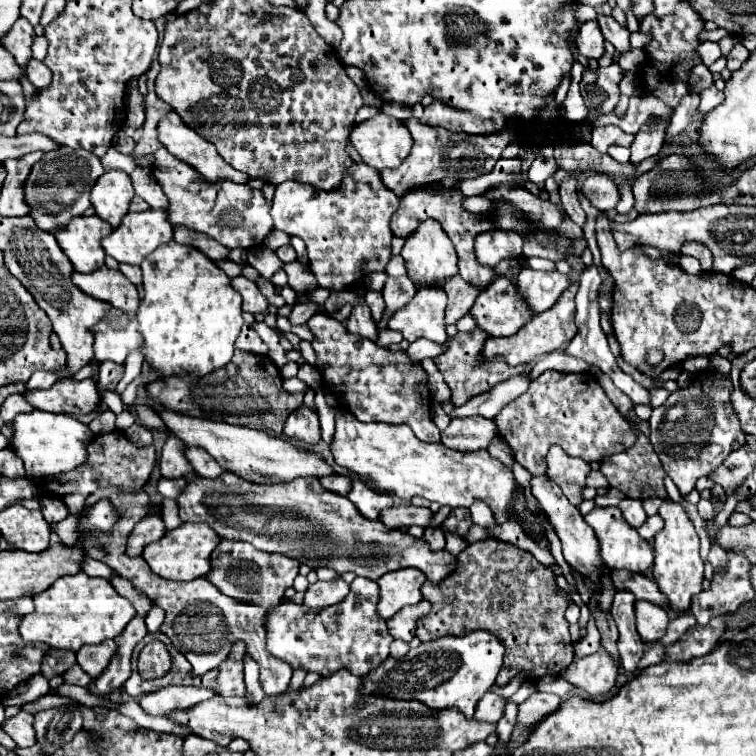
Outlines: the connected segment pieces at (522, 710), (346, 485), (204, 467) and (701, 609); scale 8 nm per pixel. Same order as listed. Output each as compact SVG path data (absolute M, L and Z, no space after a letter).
M535 690L523 704L519 704L519 714L517 714L517 726L513 730L511 742L509 742L509 752L513 748L517 748L525 736L527 736L527 728L535 726L537 720L545 718L545 714L557 710L557 706L561 704L561 698L557 694L549 694L549 692L539 692Z
M341 474L325 476L325 478L321 478L321 486L325 486L325 490L333 490L335 494L347 496L347 492L351 490L351 478L341 476Z
M185 446L185 458L189 458L193 470L205 478L217 478L223 472L223 468L211 458L211 454L197 446Z
M727 550L727 568L713 576L711 588L693 596L691 610L701 626L705 626L713 616L731 614L743 602L749 602L755 596L755 590L749 582L751 562L737 554L735 550Z

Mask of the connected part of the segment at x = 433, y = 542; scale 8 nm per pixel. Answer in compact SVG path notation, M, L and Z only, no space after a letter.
M425 528L425 536L423 538L429 542L429 546L433 550L445 548L445 532L441 528Z

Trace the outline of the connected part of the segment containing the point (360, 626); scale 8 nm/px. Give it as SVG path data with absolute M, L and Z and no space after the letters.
M355 578L351 582L351 592L343 602L319 612L305 610L303 604L283 598L265 618L267 650L285 660L293 670L303 668L329 676L345 668L355 676L367 676L369 670L375 670L387 660L389 644L393 642L385 620L377 614L377 598L379 586L369 578Z

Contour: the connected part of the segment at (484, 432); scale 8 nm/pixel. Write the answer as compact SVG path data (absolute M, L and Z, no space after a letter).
M471 416L453 418L447 430L441 434L441 442L453 450L473 452L482 448L487 449L495 436L497 436L495 420L489 420L485 416Z

